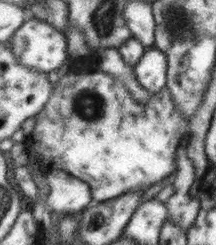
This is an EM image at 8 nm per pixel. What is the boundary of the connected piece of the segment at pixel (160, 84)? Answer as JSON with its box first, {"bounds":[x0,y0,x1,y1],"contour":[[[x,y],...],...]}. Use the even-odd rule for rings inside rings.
{"bounds":[135,47,171,94],"contour":[[[154,47],[150,48],[135,66],[139,81],[153,94],[165,92],[169,83],[171,62],[168,54]]]}

